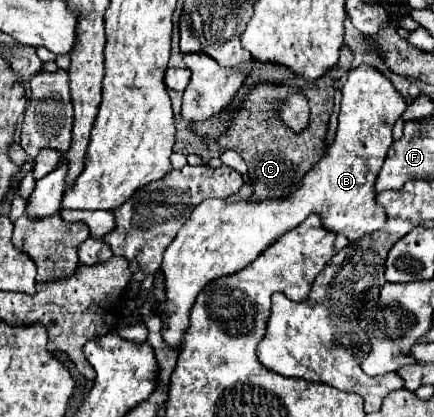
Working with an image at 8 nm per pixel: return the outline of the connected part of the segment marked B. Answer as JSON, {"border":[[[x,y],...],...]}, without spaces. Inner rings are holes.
{"border":[[[358,65],[348,73],[342,85],[340,125],[334,143],[326,149],[326,157],[306,173],[306,181],[298,185],[290,197],[278,201],[226,201],[206,199],[182,225],[170,247],[164,251],[162,273],[166,275],[166,309],[162,313],[162,335],[168,345],[178,347],[188,329],[190,309],[202,287],[222,275],[232,275],[250,265],[268,245],[286,231],[298,227],[308,215],[316,213],[322,225],[332,233],[342,233],[350,241],[374,233],[384,227],[386,213],[374,201],[374,181],[392,145],[392,127],[406,111],[408,101],[394,89],[378,69]]]}

